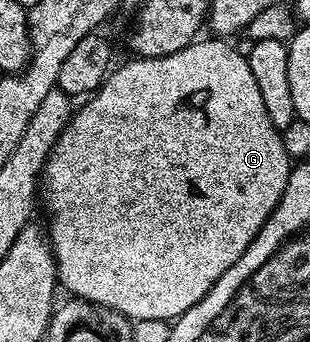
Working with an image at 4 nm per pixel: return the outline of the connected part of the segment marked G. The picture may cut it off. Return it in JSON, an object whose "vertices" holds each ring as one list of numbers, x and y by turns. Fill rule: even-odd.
{"vertices":[[195,40,190,45,180,48,180,52,172,52,163,58,135,57,133,59,134,62,124,63,119,70,118,67,111,69,110,73,106,76,105,82,83,101,86,103,79,110,77,107,71,113,70,122,64,128,64,132,60,132,60,136,56,140,52,152,46,157,46,164,43,166,40,175,40,198,41,201,46,201,46,214,50,217,50,243,48,243,48,246,54,255,54,264,58,267,57,281,60,283,61,289,63,286,70,293,67,295,73,296,75,299,92,302,96,306,106,306,110,310,120,312,135,323,144,320,170,322,173,319,179,318,184,312,188,312,188,308,192,308,192,304,199,302,210,291,212,284,216,284,216,280,220,280,220,276,224,276,224,272,228,272,228,268,232,268,232,264,236,264,236,260,240,260,240,256,244,256,248,244,252,244,252,240,260,232,260,228,270,219,272,212,280,204,280,196,284,196,284,188,288,184,288,176,292,169,292,159,288,156,288,152,284,152,281,133,272,124,272,120,268,120,268,112,264,109,264,99,260,96,260,88,256,85,256,80,252,76,250,59,239,56,229,41,202,41]]}

